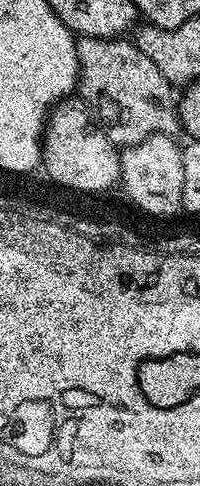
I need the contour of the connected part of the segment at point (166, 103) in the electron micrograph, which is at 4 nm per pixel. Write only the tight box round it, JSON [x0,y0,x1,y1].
[77,37,181,148]

